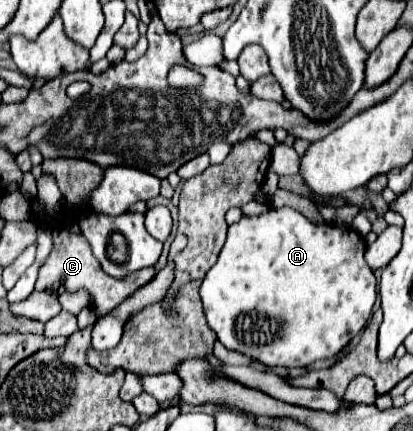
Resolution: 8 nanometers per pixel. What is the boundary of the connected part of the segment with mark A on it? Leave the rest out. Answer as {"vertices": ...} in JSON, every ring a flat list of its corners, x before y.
{"vertices":[[283,207,283,209,269,209,265,211,263,215,259,217,241,217,237,223,233,223,227,231,227,241,219,253,219,259,217,263,207,271,203,283,201,283,201,289,199,289,199,295,201,295,201,301,203,301,203,311,205,311,205,317,207,317,207,323,209,327,217,333,217,339,229,349,229,351,237,351,245,357,251,357,251,359,257,359,265,365,281,365,281,367,305,367,305,365,311,365,319,359,327,359,327,357,333,357,337,355,367,323,369,315,371,315,371,309,373,309,373,303,375,303,375,275,373,275,373,269,365,263,363,255,365,255,365,239,351,231,351,229,343,229,336,225,330,225,328,223,321,223,320,225,311,223,305,215,297,213,295,209,289,209,289,207]]}

